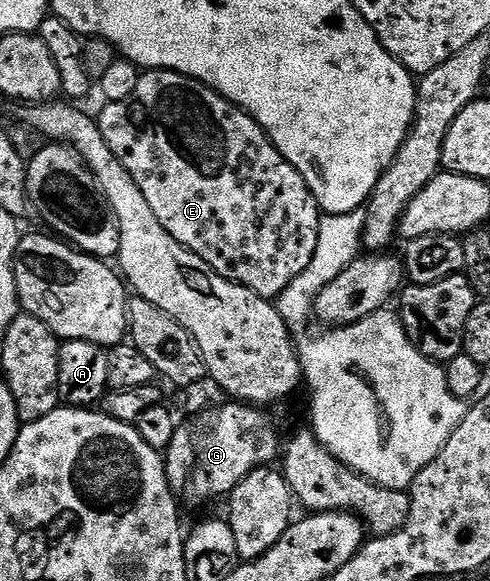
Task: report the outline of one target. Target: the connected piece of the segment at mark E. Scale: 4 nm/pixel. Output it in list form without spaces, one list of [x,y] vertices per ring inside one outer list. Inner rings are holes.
[[[145,70],[141,74],[134,93],[130,93],[130,97],[126,97],[126,101],[105,102],[103,106],[100,115],[98,114],[102,137],[106,141],[106,145],[110,145],[110,149],[116,154],[118,161],[122,161],[126,173],[130,173],[134,185],[138,185],[138,189],[142,189],[142,197],[146,197],[146,205],[150,205],[150,209],[154,209],[154,217],[158,217],[162,229],[166,229],[166,233],[170,233],[170,237],[174,237],[174,241],[178,241],[186,249],[190,249],[195,255],[202,257],[202,261],[206,261],[206,265],[210,265],[210,269],[218,272],[222,277],[240,283],[246,289],[258,293],[269,301],[279,299],[280,294],[290,285],[290,281],[294,281],[294,277],[298,277],[298,273],[302,273],[302,269],[306,269],[306,265],[310,265],[310,261],[318,249],[322,212],[320,206],[316,204],[315,197],[310,193],[306,181],[298,173],[298,169],[294,169],[294,165],[290,165],[286,161],[286,157],[282,157],[279,149],[268,139],[268,134],[235,103],[231,103],[230,100],[219,95],[216,90],[206,86],[205,83],[200,83],[188,75],[182,75],[179,71]]]

